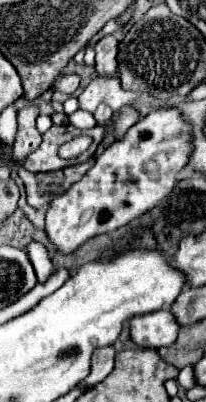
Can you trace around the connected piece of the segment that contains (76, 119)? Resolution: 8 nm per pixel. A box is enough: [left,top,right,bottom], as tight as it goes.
[69,109,96,129]

